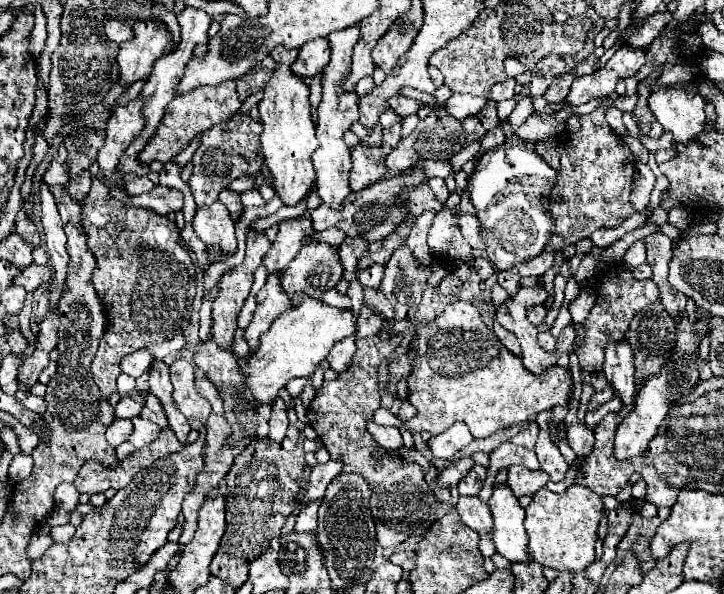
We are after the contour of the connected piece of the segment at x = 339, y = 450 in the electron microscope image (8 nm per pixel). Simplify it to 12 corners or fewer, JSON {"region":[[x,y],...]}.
{"region":[[403,336],[357,340],[353,366],[307,408],[331,460],[369,484],[377,542],[437,520],[423,468],[375,458],[377,368]]}

